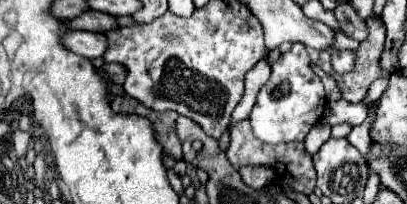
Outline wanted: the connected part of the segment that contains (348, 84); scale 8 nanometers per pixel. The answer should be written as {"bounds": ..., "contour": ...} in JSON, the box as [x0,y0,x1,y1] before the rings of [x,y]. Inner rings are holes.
{"bounds":[317,18,391,102],"contour":[[[367,18],[367,26],[369,26],[369,36],[357,48],[357,64],[355,64],[353,72],[335,74],[335,70],[329,64],[327,52],[321,52],[321,56],[317,60],[317,66],[335,78],[335,82],[341,90],[341,96],[347,102],[361,102],[373,80],[391,76],[389,72],[379,68],[379,56],[381,56],[383,42],[385,42],[385,26],[383,26],[383,22],[373,20],[373,18]]]}

